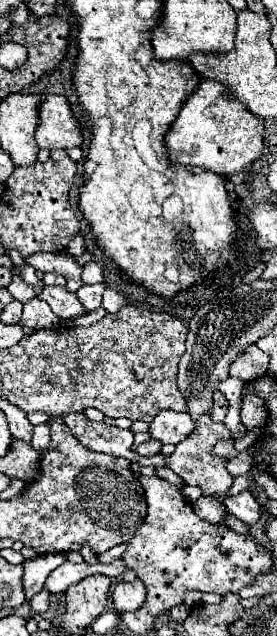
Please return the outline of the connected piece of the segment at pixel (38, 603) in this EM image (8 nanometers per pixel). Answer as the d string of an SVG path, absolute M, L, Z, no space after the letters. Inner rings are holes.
M46 589L40 591L38 595L34 595L32 601L30 601L32 613L42 613L42 611L46 611L46 609L48 609L48 597L50 597L50 593L48 593Z

